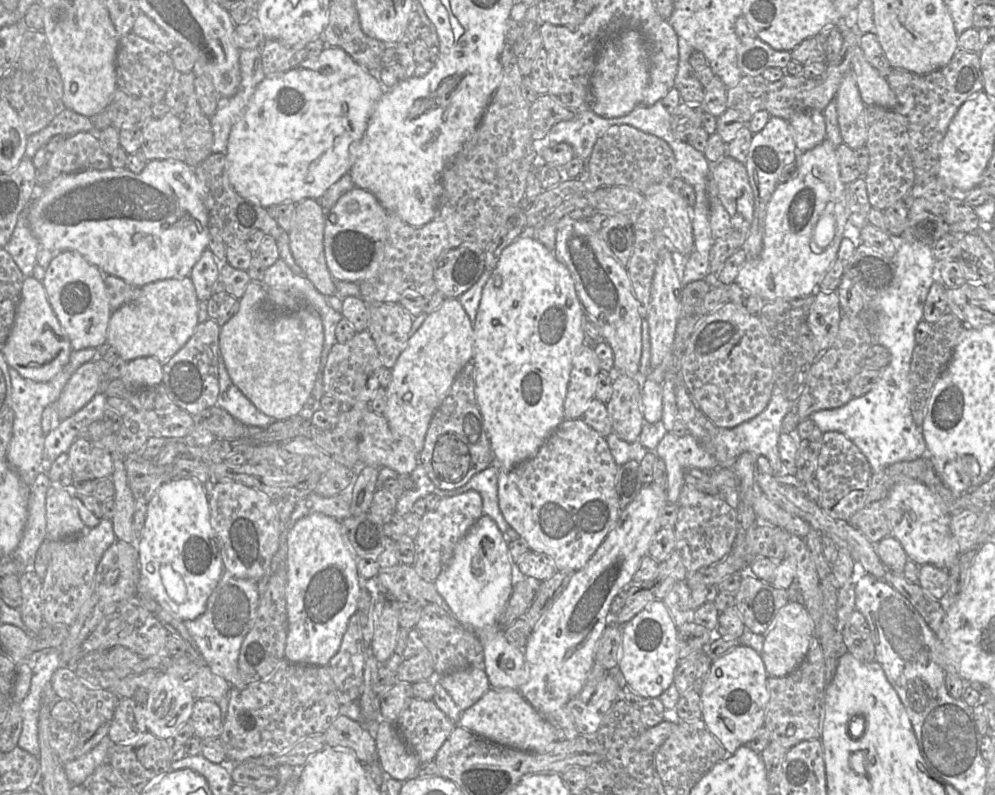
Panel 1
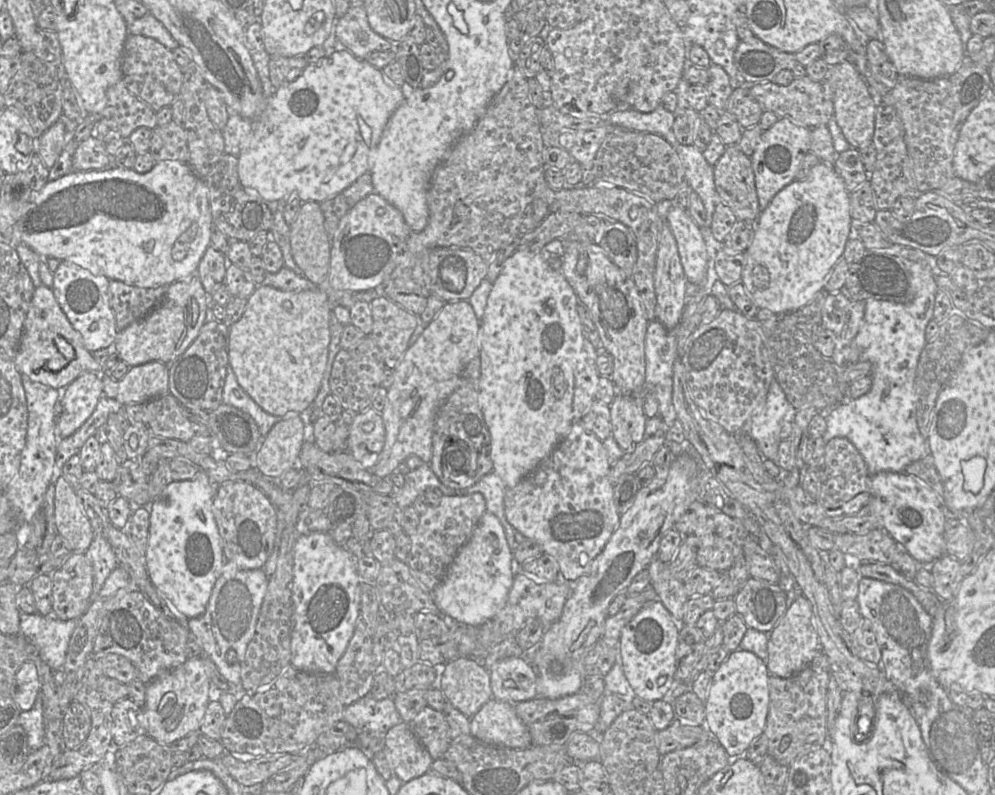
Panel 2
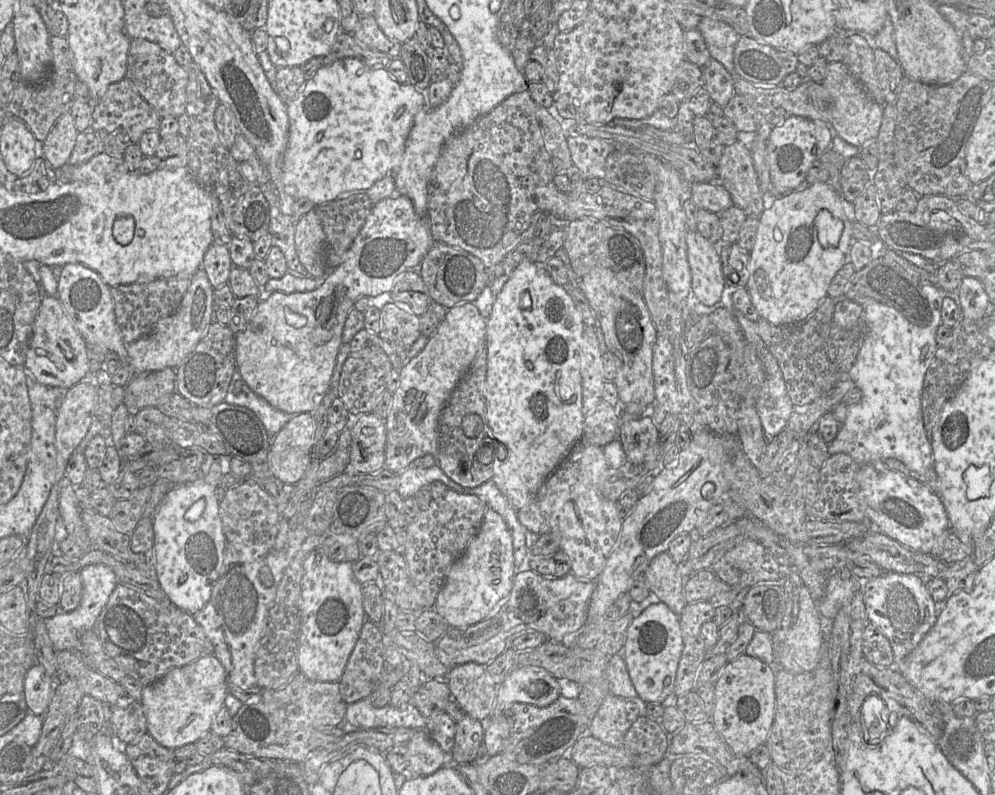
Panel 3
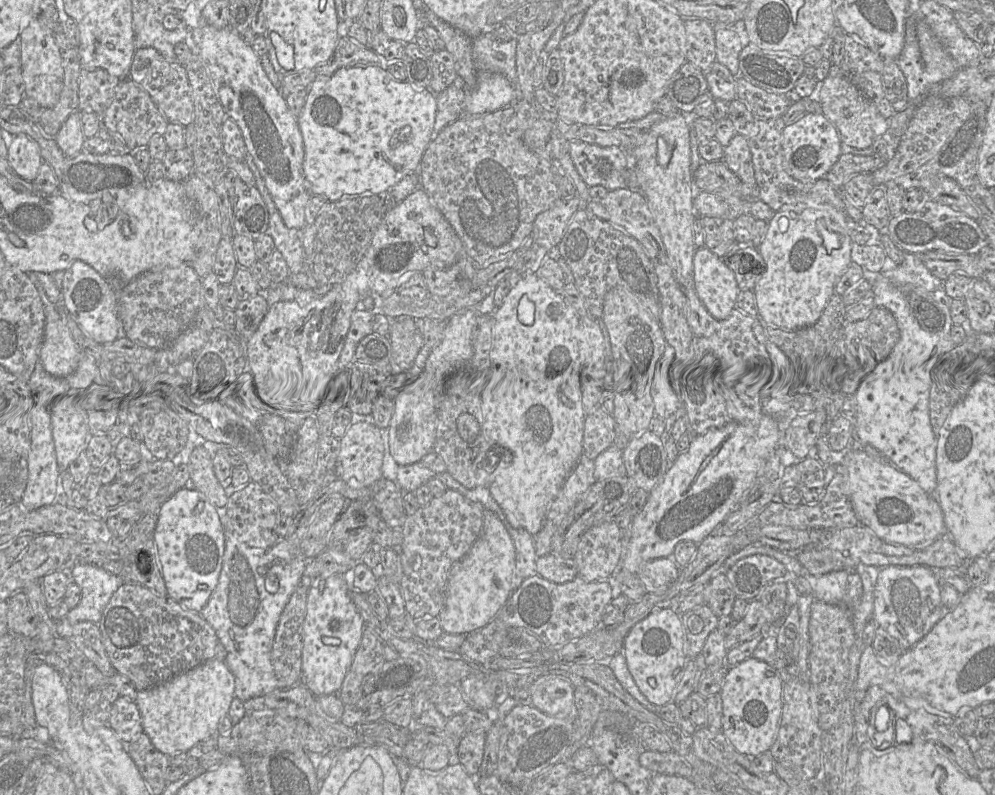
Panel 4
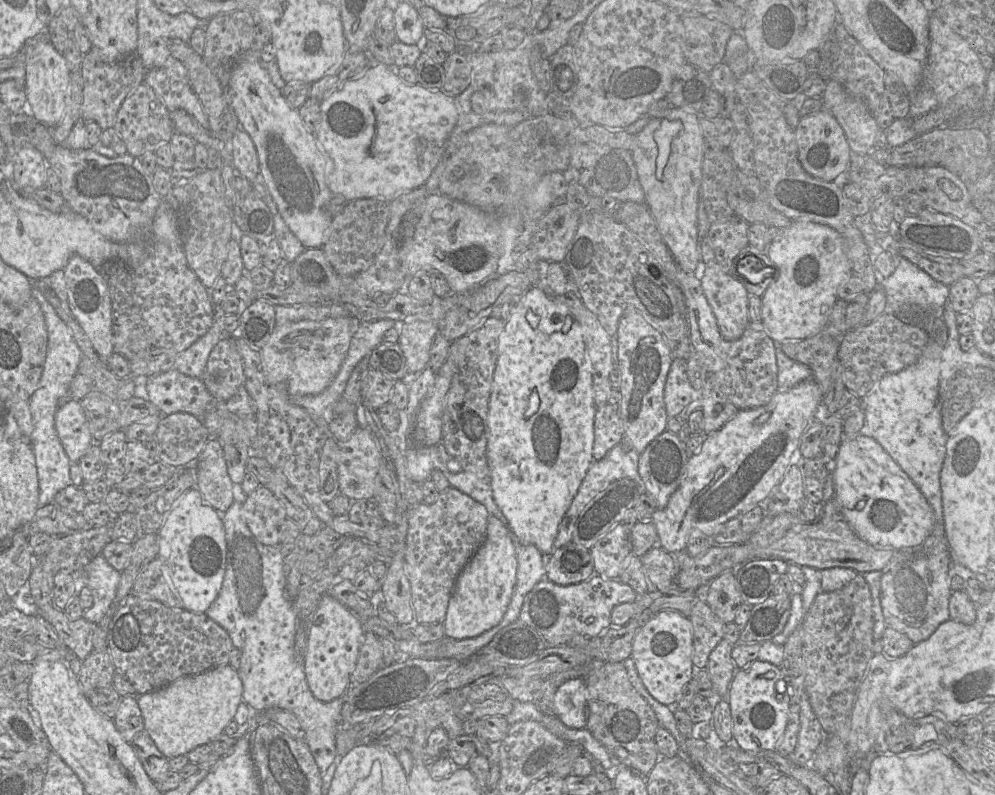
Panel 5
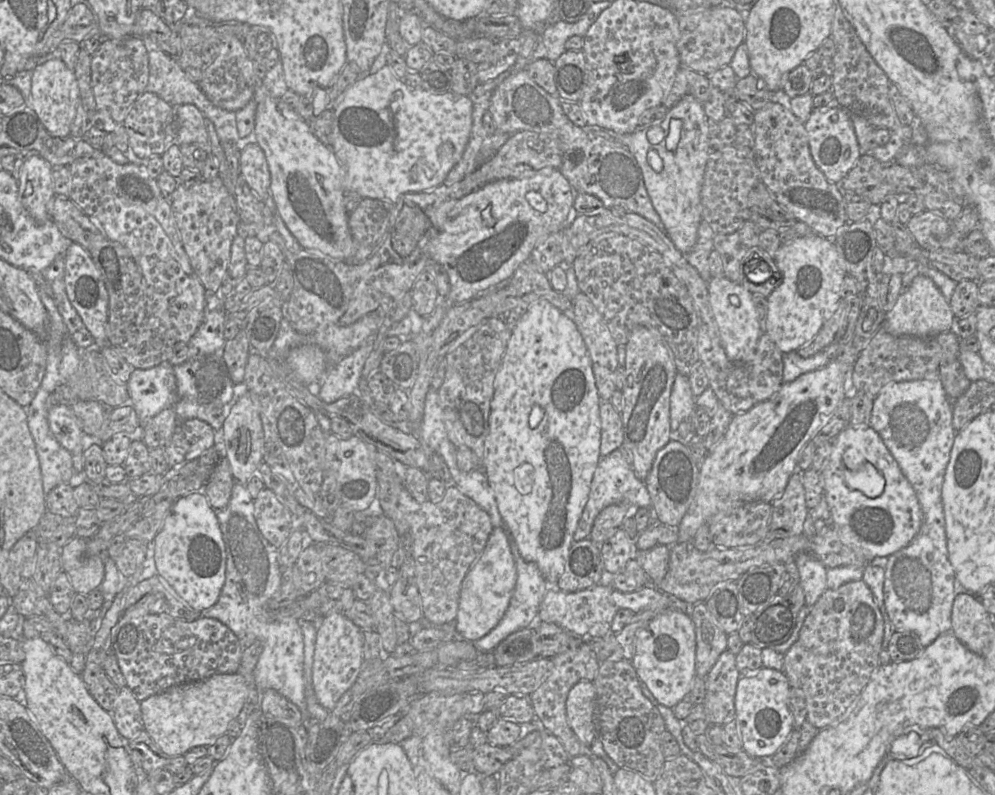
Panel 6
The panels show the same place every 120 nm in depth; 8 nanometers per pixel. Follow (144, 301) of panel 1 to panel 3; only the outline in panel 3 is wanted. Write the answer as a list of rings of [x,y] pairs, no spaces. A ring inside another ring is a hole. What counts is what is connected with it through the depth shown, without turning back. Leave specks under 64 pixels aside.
[[[200,268],[190,278],[190,285],[177,310],[160,319],[150,333],[135,342],[126,345],[129,366],[135,373],[147,373],[166,368],[176,369],[195,349],[212,323],[214,288],[205,271]]]

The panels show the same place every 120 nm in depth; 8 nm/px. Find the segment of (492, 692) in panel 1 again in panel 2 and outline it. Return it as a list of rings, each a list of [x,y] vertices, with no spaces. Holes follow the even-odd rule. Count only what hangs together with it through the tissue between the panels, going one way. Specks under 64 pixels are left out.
[[[494,698],[488,700],[470,718],[470,734],[488,744],[513,749],[529,747],[529,731],[516,715],[513,705]]]

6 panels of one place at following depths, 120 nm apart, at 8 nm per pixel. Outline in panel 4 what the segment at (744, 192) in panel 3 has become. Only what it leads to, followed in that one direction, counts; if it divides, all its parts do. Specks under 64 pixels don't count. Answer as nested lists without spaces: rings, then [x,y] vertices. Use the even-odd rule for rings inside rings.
[[[736,133],[724,148],[722,160],[740,178],[743,184],[756,185],[748,138]]]

